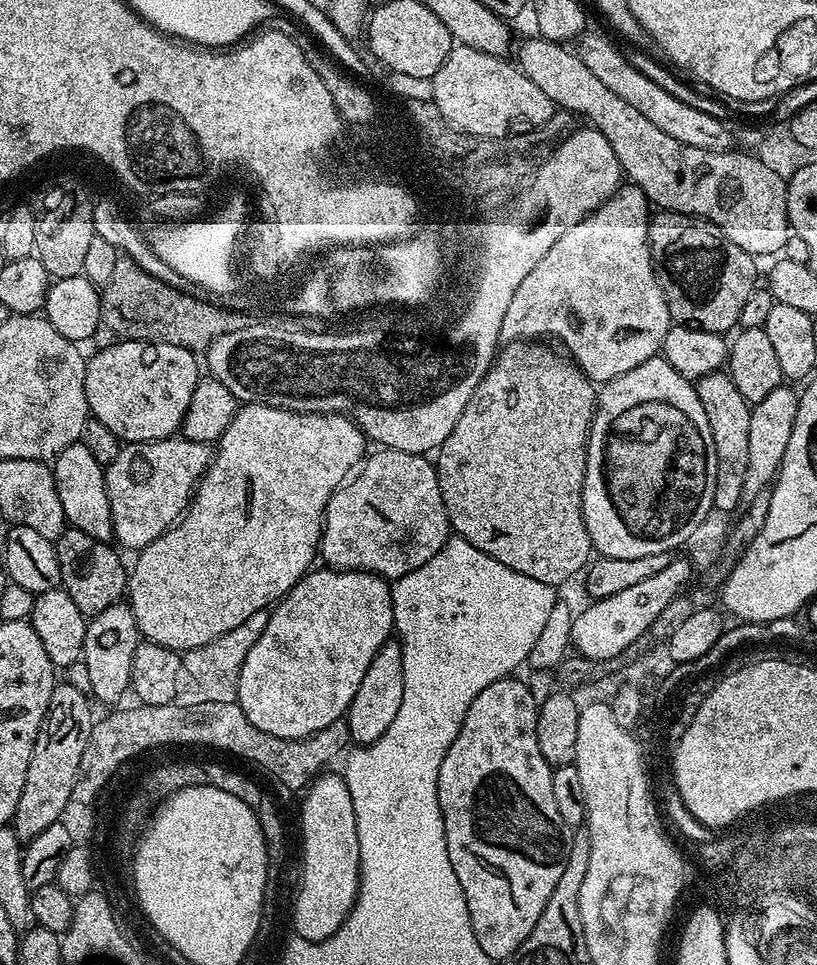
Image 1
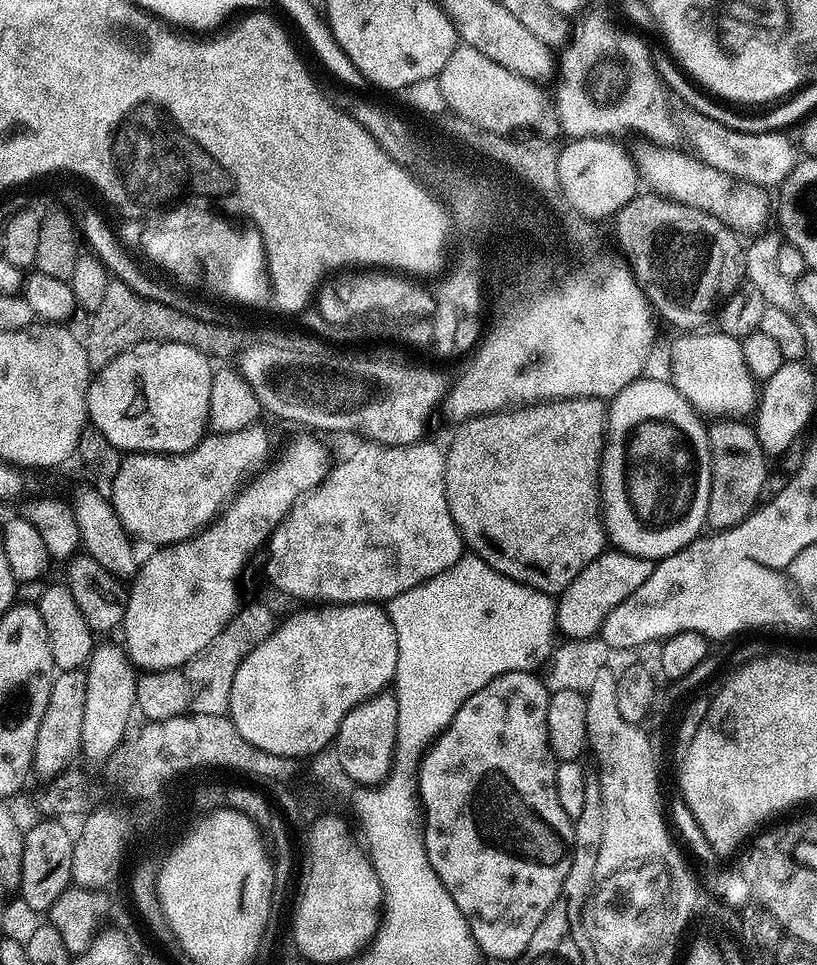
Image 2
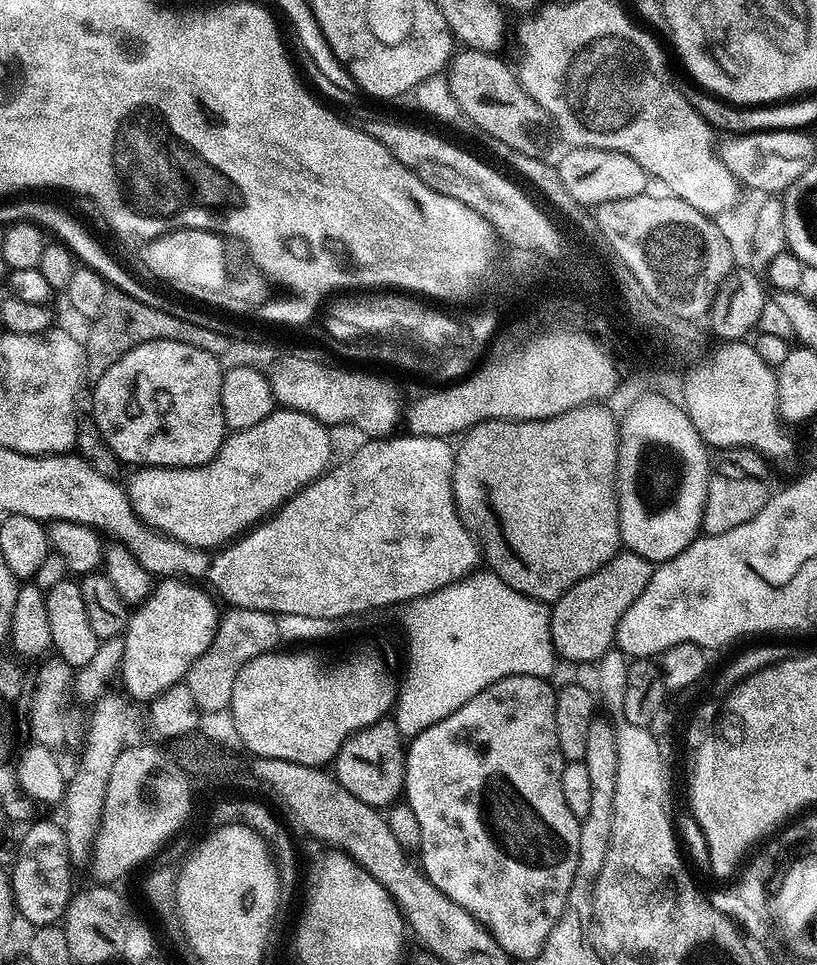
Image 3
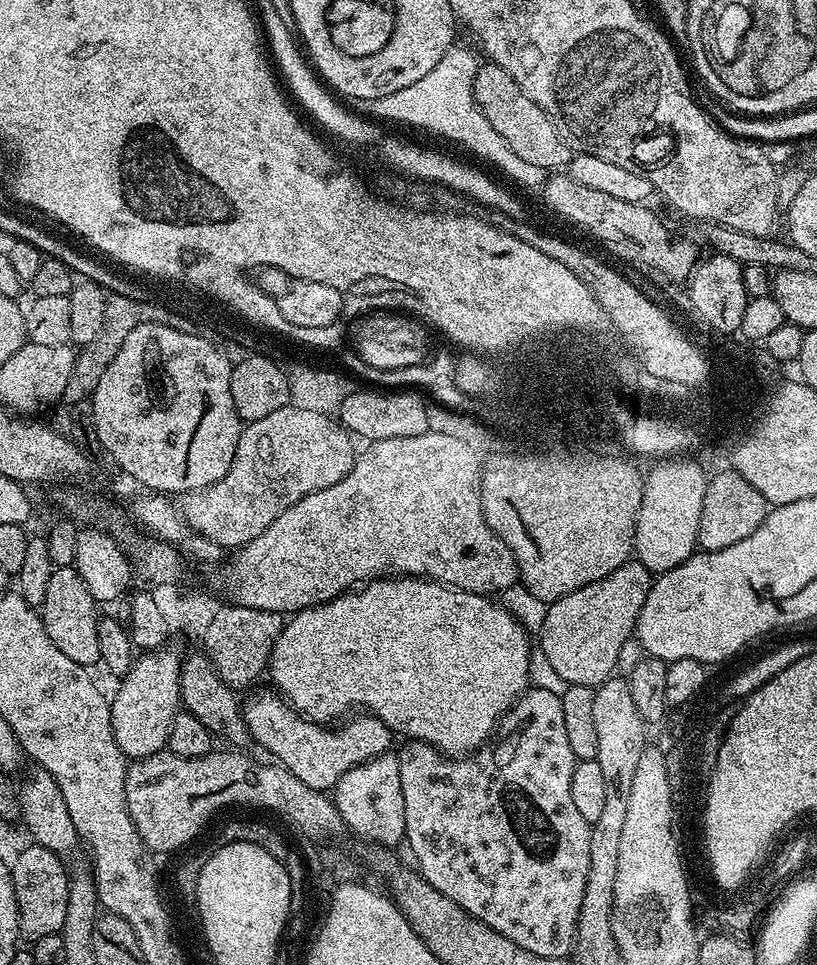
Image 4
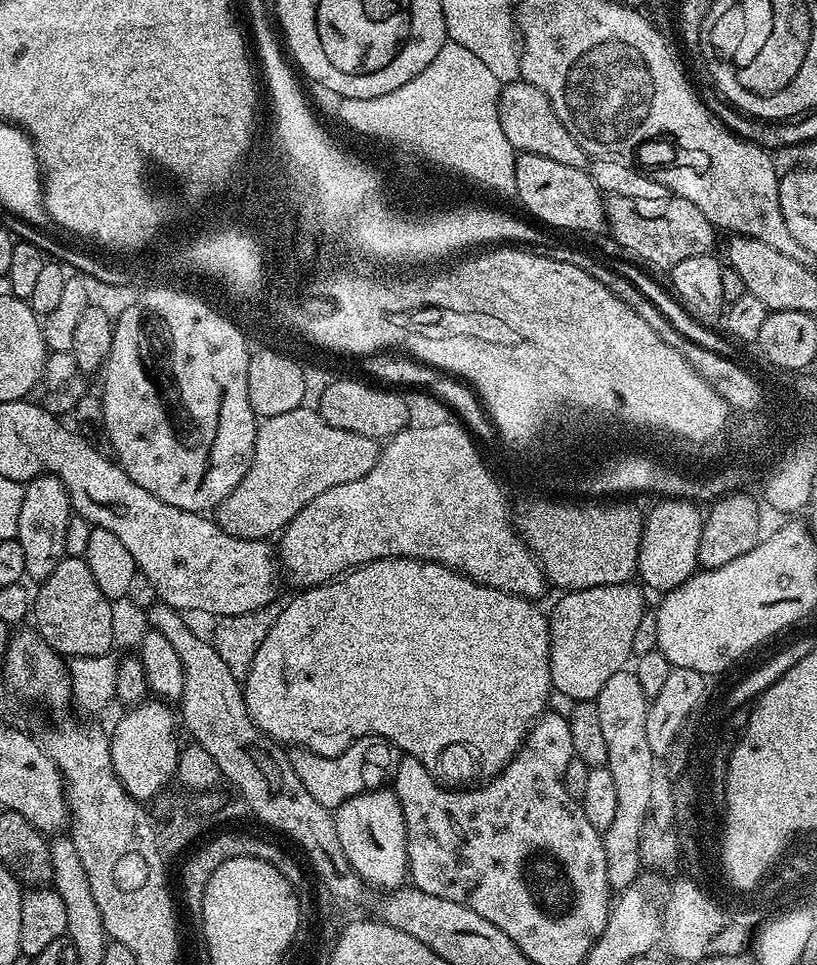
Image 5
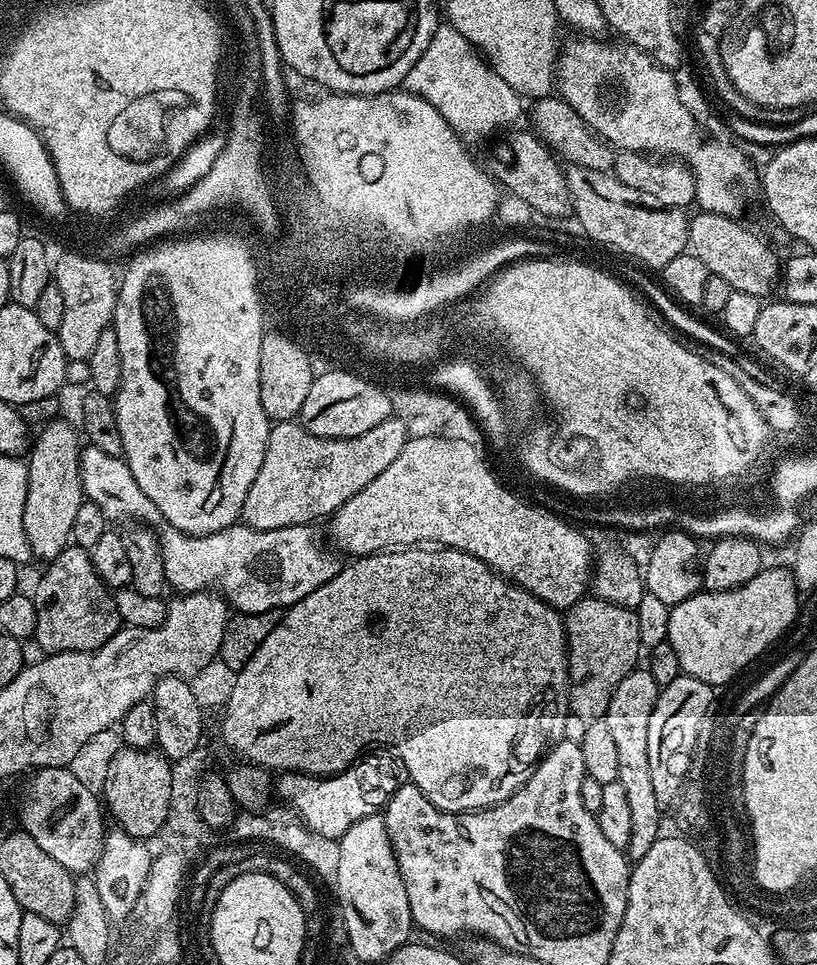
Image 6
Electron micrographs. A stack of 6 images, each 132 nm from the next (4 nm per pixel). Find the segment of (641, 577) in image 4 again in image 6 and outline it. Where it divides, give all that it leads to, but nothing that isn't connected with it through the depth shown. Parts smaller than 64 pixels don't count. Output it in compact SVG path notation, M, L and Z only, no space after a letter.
M585 598L567 609L563 621L568 639L568 711L580 722L603 720L618 682L637 667L640 652L642 656L636 613L609 600Z

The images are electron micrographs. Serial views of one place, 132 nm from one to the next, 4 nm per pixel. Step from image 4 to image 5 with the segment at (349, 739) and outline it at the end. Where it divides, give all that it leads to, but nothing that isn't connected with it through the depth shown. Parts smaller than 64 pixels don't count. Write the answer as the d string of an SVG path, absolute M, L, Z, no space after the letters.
M363 736L355 740L349 748L337 756L323 756L307 750L300 750L292 756L294 774L302 778L302 786L310 790L311 796L321 806L335 810L346 798L354 798L363 792L385 787L395 781L400 765L401 751L396 745L380 736Z

